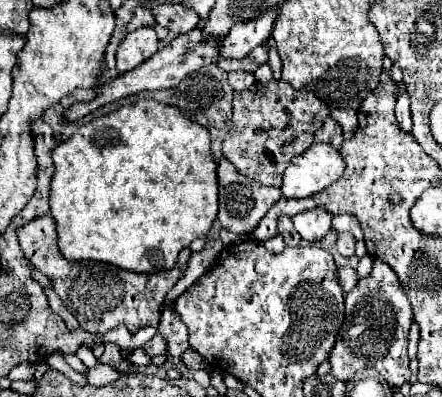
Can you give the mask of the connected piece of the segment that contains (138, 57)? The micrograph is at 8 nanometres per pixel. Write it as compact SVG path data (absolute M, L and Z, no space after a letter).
M142 26L140 30L128 32L116 50L116 70L120 74L136 68L158 50L158 38L154 28Z

